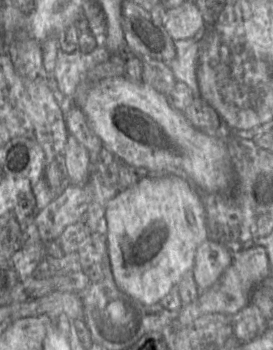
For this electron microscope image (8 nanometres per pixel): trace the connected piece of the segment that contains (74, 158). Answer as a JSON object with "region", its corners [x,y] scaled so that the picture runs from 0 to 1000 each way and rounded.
{"region":[[[260,383],[249,389],[227,471],[253,526],[319,526],[330,500],[330,437]]]}

